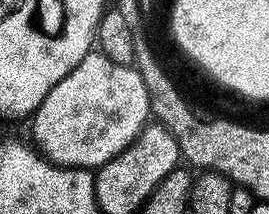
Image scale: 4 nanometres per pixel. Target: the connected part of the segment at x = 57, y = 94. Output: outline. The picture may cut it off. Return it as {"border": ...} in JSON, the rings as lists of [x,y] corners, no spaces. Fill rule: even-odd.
{"border":[[[93,53],[87,55],[54,89],[37,109],[32,127],[35,146],[40,155],[58,167],[74,167],[77,169],[99,169],[110,161],[114,161],[143,133],[149,126],[152,115],[150,93],[146,89],[146,81],[135,66],[127,67],[110,61],[110,57]]]}

